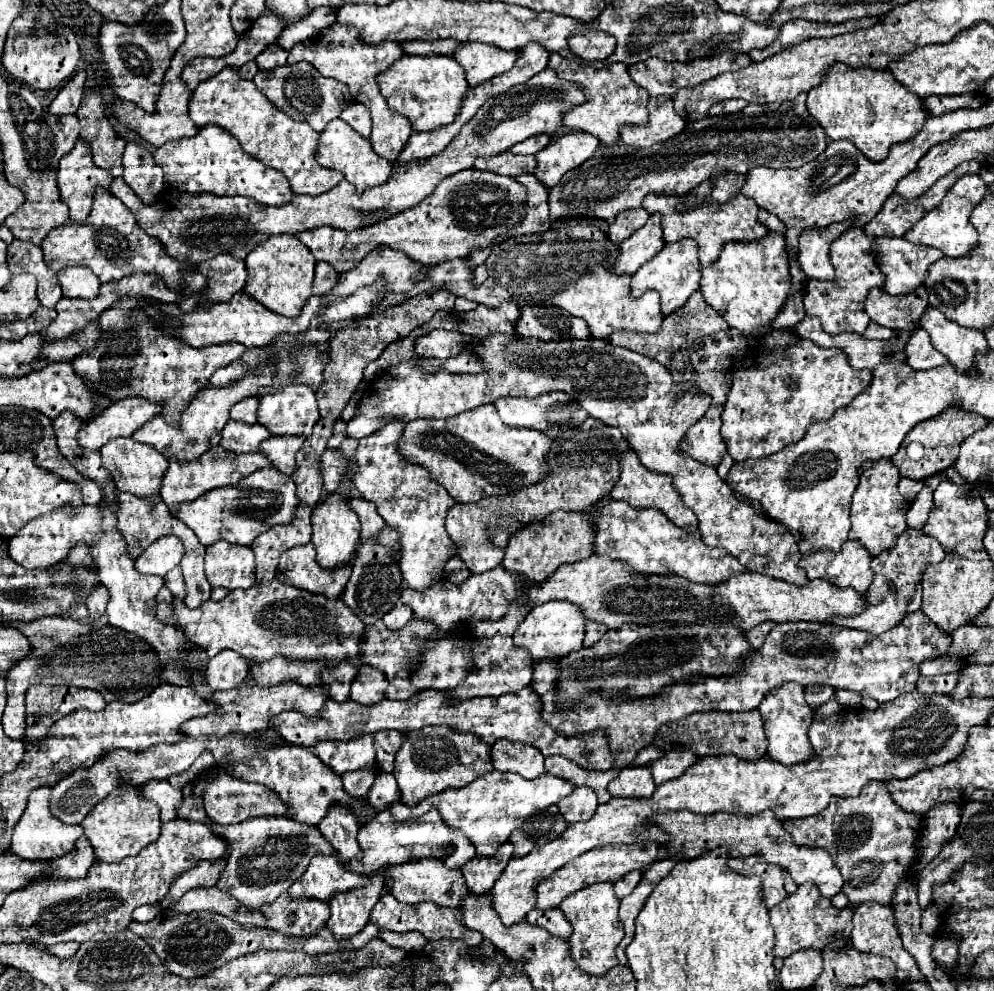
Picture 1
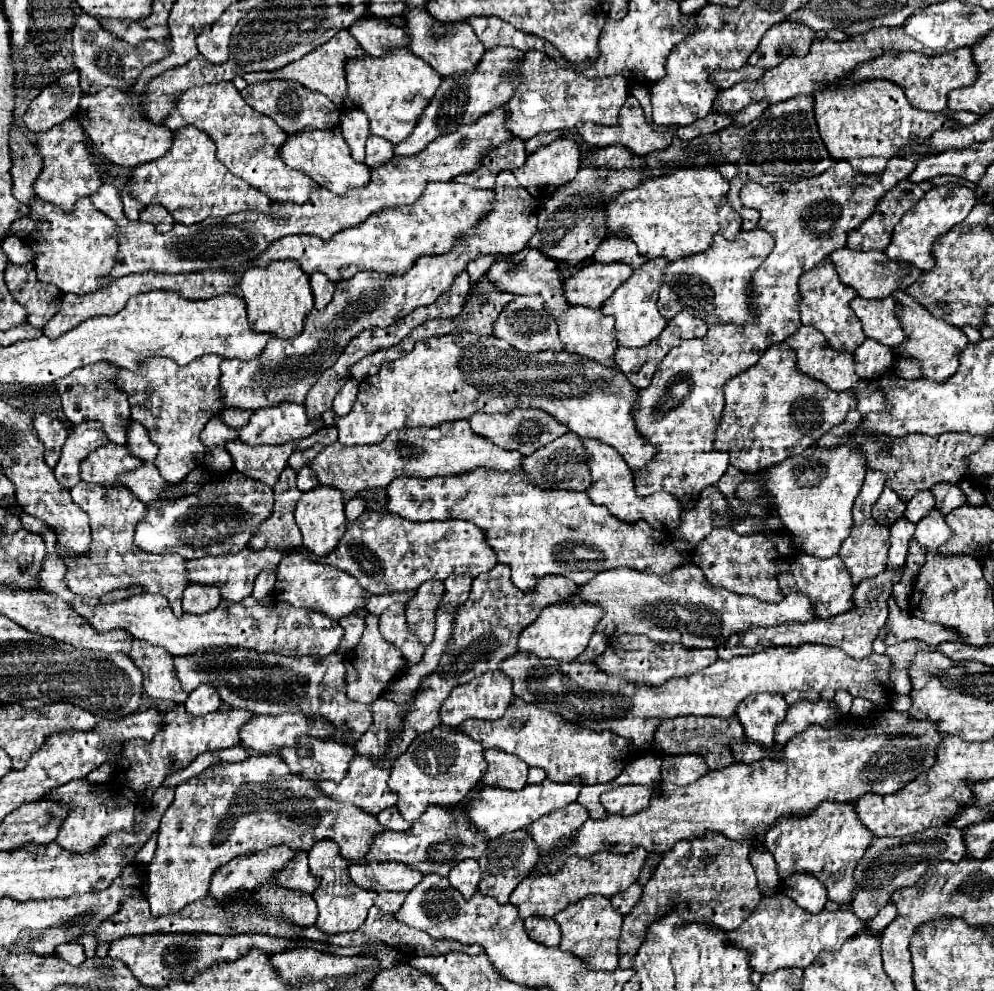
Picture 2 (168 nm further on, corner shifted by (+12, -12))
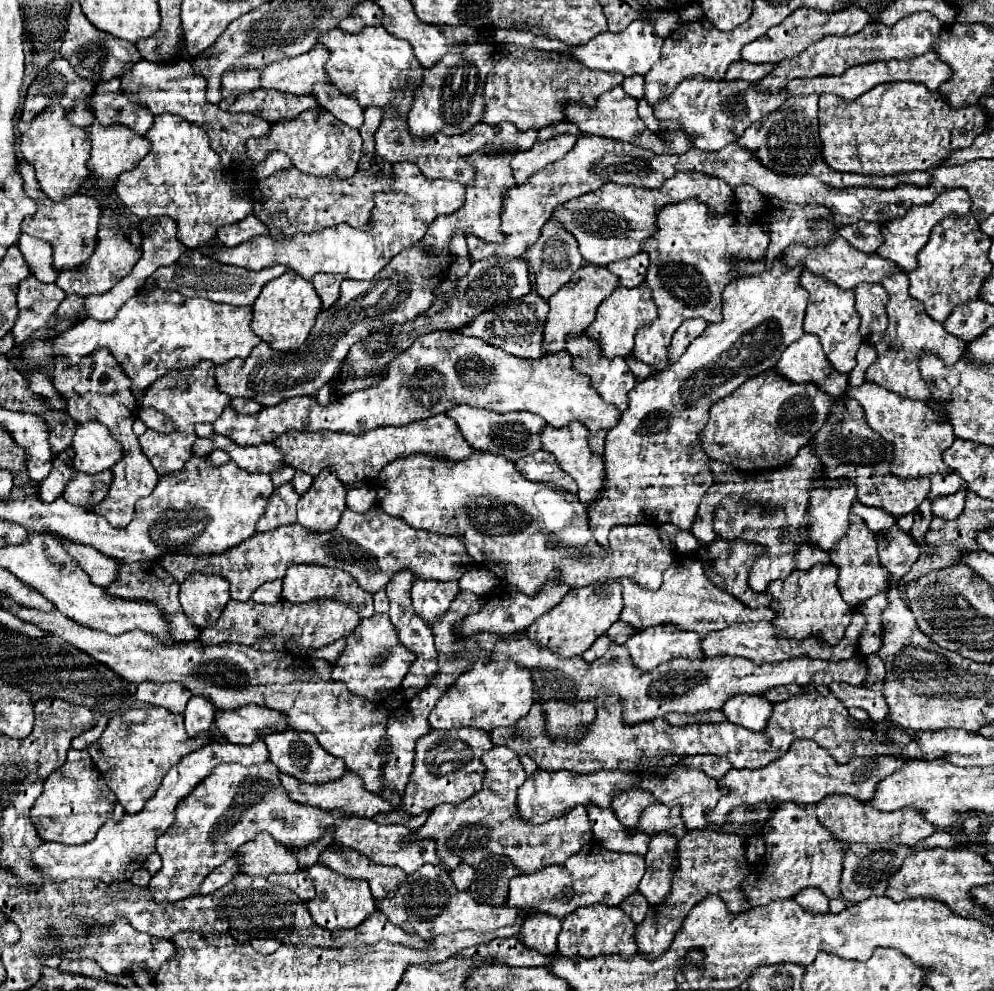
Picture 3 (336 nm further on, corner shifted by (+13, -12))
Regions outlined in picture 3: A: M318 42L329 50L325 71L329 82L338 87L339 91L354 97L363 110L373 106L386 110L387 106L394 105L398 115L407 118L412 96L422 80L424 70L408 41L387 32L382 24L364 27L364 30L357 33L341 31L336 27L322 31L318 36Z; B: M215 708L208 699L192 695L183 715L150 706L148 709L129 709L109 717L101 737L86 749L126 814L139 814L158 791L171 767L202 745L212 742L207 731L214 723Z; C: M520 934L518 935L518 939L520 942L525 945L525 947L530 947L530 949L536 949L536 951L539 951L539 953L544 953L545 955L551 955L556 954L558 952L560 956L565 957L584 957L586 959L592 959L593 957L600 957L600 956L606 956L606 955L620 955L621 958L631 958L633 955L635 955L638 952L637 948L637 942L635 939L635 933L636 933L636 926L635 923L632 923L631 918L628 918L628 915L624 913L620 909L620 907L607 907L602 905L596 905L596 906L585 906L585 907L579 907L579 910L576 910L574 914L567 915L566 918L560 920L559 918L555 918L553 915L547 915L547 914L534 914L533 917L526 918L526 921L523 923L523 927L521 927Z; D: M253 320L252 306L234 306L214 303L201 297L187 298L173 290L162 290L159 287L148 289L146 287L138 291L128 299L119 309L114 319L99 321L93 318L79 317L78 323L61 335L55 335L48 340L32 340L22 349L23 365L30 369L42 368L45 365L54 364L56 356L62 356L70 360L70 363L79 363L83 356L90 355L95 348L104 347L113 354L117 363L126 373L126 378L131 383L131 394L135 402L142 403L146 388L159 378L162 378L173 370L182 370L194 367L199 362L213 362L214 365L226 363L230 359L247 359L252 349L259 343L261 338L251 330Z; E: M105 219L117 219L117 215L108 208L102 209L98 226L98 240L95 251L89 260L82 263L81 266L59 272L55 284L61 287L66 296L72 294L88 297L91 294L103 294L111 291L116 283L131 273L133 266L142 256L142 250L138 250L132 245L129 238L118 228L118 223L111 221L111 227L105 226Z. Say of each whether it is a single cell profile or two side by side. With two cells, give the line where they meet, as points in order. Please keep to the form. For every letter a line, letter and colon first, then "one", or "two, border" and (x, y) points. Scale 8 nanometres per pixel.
A: one
B: two, border (182, 715), (185, 733), (189, 737), (193, 738), (203, 733), (206, 734)
C: two, border (562, 920), (557, 936), (558, 951)
D: one
E: one

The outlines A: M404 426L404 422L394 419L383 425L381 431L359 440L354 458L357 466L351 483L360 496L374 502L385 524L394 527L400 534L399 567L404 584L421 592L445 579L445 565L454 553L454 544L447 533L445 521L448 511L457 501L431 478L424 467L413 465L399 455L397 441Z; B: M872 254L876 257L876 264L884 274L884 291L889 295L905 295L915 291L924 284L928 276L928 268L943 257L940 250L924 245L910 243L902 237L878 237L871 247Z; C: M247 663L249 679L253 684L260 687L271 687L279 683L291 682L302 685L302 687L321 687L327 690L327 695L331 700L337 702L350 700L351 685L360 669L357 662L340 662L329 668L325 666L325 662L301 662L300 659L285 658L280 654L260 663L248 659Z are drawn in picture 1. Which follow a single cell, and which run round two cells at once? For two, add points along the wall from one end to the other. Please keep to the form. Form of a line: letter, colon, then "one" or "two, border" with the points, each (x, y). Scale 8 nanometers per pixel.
A: one
B: one
C: one

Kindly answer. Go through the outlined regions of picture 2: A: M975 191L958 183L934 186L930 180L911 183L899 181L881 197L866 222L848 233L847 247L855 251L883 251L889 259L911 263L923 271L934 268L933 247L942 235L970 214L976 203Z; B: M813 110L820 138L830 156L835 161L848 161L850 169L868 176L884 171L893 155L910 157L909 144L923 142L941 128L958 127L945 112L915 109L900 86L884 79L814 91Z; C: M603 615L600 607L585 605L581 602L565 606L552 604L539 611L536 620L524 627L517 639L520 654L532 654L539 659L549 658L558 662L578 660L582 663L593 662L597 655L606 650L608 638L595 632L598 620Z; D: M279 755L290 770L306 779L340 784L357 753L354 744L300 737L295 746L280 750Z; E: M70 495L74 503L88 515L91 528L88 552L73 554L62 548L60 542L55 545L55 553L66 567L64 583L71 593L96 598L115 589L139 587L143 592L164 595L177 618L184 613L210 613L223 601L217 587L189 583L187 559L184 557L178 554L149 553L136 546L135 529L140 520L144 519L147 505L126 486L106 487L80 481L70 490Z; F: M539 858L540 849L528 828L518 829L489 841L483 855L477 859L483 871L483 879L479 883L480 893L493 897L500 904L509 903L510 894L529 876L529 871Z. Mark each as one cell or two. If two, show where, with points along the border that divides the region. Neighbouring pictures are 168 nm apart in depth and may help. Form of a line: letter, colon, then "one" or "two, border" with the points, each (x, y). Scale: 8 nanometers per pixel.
A: two, border (935, 186), (893, 227), (891, 238), (885, 251)
B: one
C: two, border (594, 631), (588, 639), (585, 648), (576, 657), (577, 659)
D: one
E: two, border (189, 583), (183, 589), (181, 595), (181, 605), (184, 612)
F: one

